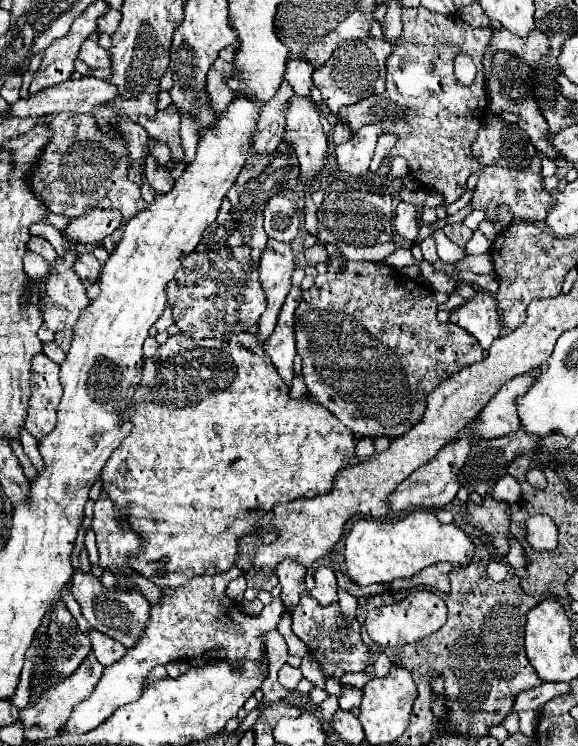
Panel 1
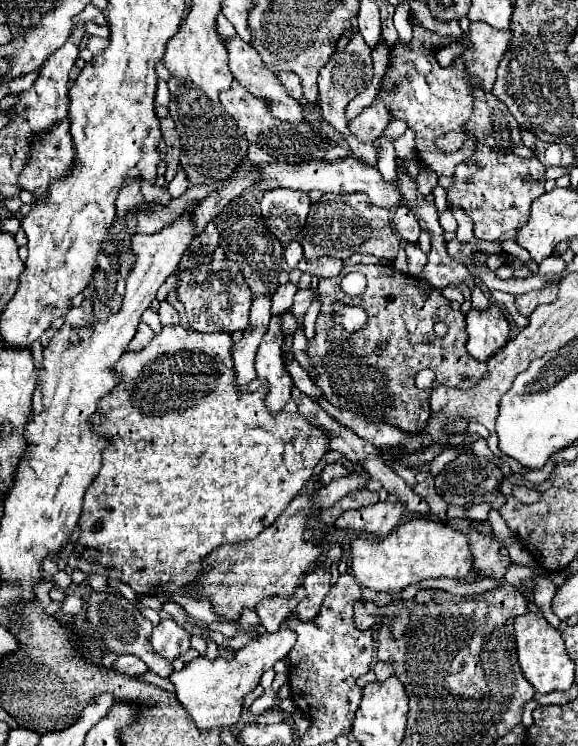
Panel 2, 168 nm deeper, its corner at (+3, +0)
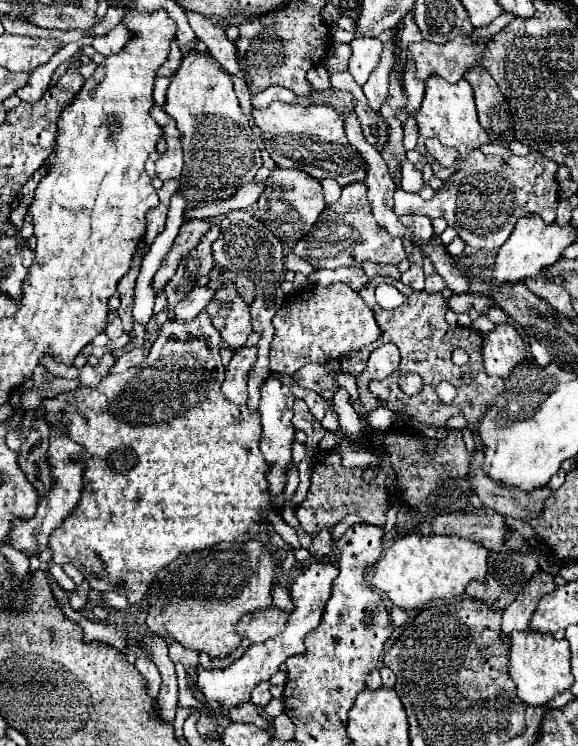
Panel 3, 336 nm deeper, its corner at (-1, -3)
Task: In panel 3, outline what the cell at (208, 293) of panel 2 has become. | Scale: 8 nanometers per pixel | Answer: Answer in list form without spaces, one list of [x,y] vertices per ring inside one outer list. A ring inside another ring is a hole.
[[[229,280],[213,294],[205,310],[213,326],[221,332],[223,340],[231,348],[239,348],[247,342],[249,334],[253,332],[249,304],[241,298],[241,294],[237,294],[235,286]]]

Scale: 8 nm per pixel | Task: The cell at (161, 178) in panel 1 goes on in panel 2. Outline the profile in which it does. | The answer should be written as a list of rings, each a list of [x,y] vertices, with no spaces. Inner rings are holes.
[[[143,185],[141,191],[143,191],[143,199],[145,199],[145,203],[167,205],[167,201],[171,201],[171,195],[167,193],[167,189],[161,189],[161,187],[157,187],[157,185],[151,185],[151,189],[147,189],[147,187]]]

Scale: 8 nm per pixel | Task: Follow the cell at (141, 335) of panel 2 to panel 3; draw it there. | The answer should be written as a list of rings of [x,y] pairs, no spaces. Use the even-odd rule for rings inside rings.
[[[131,346],[127,348],[115,362],[115,366],[111,368],[111,372],[125,372],[127,368],[135,366],[135,364],[141,364],[145,358],[147,358],[149,350],[145,346]]]

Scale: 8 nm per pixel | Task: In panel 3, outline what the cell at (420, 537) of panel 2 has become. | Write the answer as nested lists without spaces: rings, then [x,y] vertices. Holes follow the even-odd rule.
[[[407,534],[395,540],[379,562],[373,564],[371,586],[383,592],[393,606],[403,610],[421,610],[437,598],[457,598],[465,592],[471,578],[483,580],[487,574],[489,550],[477,542],[459,536],[423,536]]]

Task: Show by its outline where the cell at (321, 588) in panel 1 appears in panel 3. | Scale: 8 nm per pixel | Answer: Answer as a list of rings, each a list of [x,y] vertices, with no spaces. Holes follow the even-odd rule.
[[[321,562],[311,564],[295,580],[295,584],[289,590],[289,594],[295,602],[295,610],[291,612],[291,616],[287,620],[287,626],[285,626],[285,632],[281,636],[275,636],[275,638],[271,638],[263,644],[251,644],[249,650],[239,660],[235,660],[231,666],[227,666],[223,670],[207,670],[201,664],[197,666],[197,670],[195,670],[197,672],[197,690],[203,694],[205,708],[209,710],[211,716],[223,716],[227,710],[231,710],[231,708],[235,708],[243,702],[249,702],[251,700],[251,690],[259,682],[269,680],[273,674],[277,674],[279,666],[289,656],[305,652],[303,638],[307,636],[307,632],[311,632],[321,622],[325,604],[331,596],[331,584],[333,584],[335,578],[337,578],[337,568],[333,564],[321,564]]]

